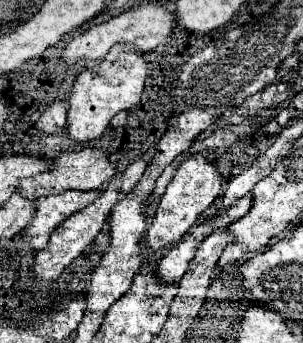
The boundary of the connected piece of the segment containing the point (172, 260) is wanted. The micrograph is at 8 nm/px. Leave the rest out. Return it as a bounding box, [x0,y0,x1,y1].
[156,222,212,284]

